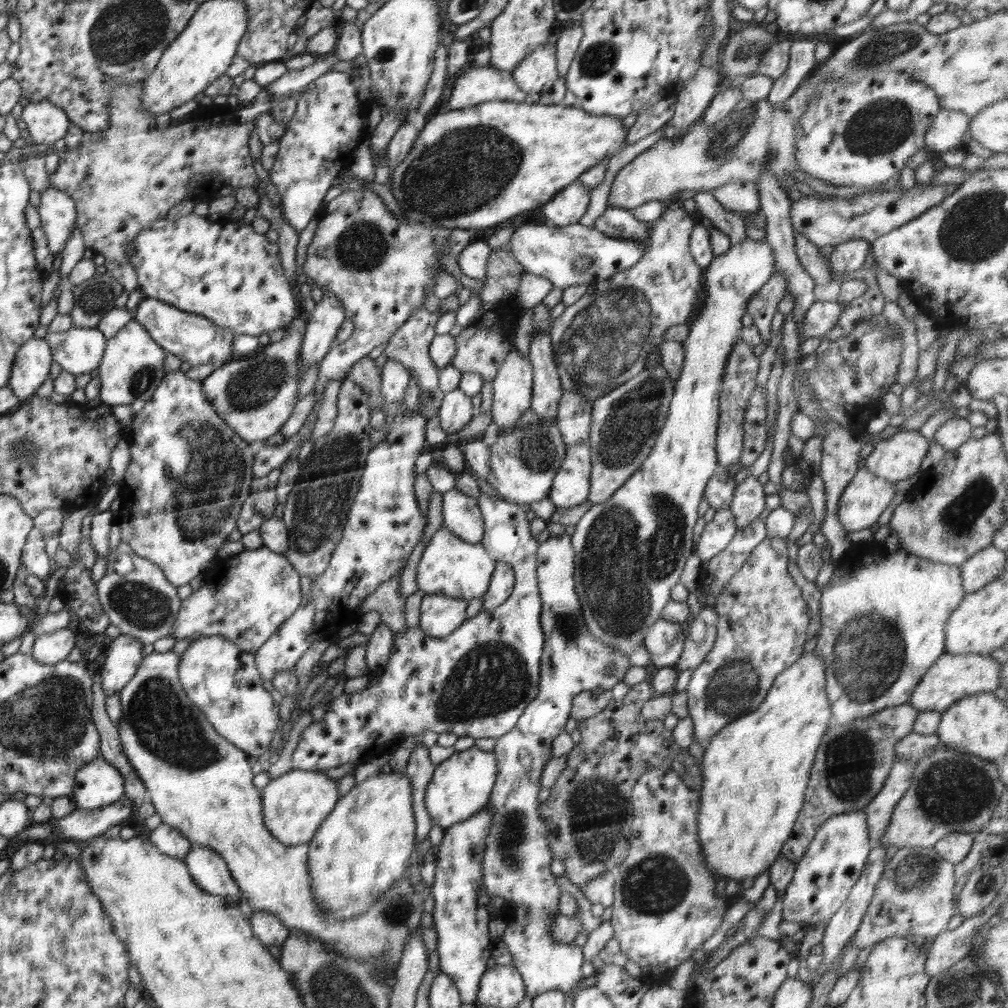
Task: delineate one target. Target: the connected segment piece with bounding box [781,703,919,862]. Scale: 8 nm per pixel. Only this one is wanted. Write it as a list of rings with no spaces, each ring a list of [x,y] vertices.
[[[904,703],[886,707],[851,723],[828,727],[810,769],[804,804],[790,838],[781,848],[784,857],[793,862],[799,861],[823,822],[835,814],[864,809],[873,801],[884,786],[891,766],[898,760],[895,754],[896,743],[913,731],[918,713],[912,705]]]

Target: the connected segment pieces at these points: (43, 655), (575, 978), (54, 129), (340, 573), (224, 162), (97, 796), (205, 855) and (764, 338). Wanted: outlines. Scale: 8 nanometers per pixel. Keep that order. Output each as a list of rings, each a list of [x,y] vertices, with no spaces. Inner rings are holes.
[[[69,627],[35,638],[31,654],[38,662],[56,664],[68,658],[74,648],[74,632]]]
[[[566,533],[561,536],[550,536],[537,547],[535,558],[537,566],[537,581],[542,612],[540,622],[544,631],[545,641],[541,656],[541,669],[539,680],[539,691],[536,698],[526,706],[524,712],[519,716],[514,728],[505,736],[498,738],[493,753],[497,762],[498,772],[494,783],[489,803],[493,814],[492,826],[486,837],[486,848],[483,852],[481,865],[483,868],[483,884],[485,891],[490,897],[500,896],[506,901],[505,907],[514,910],[514,920],[508,921],[504,934],[499,939],[506,944],[512,955],[512,966],[518,970],[525,983],[525,993],[534,998],[548,990],[560,990],[566,995],[578,988],[584,977],[582,977],[582,964],[584,964],[583,952],[576,944],[562,944],[554,942],[549,935],[551,922],[560,914],[558,899],[560,889],[553,873],[550,871],[550,863],[553,854],[549,847],[549,828],[545,820],[539,815],[538,801],[540,788],[540,775],[546,763],[553,758],[551,749],[554,738],[560,736],[564,731],[566,721],[571,717],[572,699],[582,691],[597,690],[604,688],[611,690],[623,679],[623,674],[631,667],[629,657],[612,650],[605,642],[596,640],[587,629],[583,620],[582,607],[575,592],[575,580],[573,579],[575,564],[573,561],[574,551],[571,546],[571,536]],[[609,666],[615,666],[615,671],[607,673]]]
[[[48,101],[30,102],[22,109],[20,124],[26,136],[36,144],[50,144],[64,138],[72,127],[61,107]]]
[[[388,359],[381,372],[381,393],[385,398],[384,413],[386,414],[386,427],[384,437],[378,444],[374,444],[367,454],[364,464],[358,493],[352,502],[348,512],[346,525],[340,542],[331,554],[326,570],[314,578],[311,583],[310,599],[302,599],[300,607],[280,626],[279,629],[255,652],[257,671],[263,680],[272,680],[282,670],[294,669],[296,663],[314,640],[337,635],[342,628],[346,628],[352,622],[358,622],[360,606],[362,602],[376,592],[378,586],[396,573],[402,572],[412,550],[421,540],[427,519],[424,519],[418,501],[415,497],[414,485],[417,473],[415,462],[424,448],[426,441],[426,423],[428,418],[417,412],[401,410],[401,402],[411,379],[409,370],[397,360]]]
[[[143,80],[138,82],[118,82],[115,86],[115,90],[111,92],[111,100],[107,107],[109,108],[108,114],[108,129],[104,131],[97,131],[96,133],[83,132],[83,139],[81,140],[80,146],[76,151],[66,150],[62,157],[59,159],[58,166],[53,173],[50,173],[50,184],[52,187],[65,192],[74,200],[75,209],[77,210],[77,217],[75,220],[75,226],[78,226],[82,233],[82,238],[84,239],[86,249],[92,252],[92,255],[102,254],[105,257],[105,262],[103,266],[105,267],[106,273],[113,275],[122,286],[125,286],[126,292],[132,292],[134,289],[139,289],[139,284],[137,281],[137,272],[134,268],[128,266],[128,259],[125,255],[126,247],[129,242],[133,242],[137,238],[141,230],[148,228],[153,225],[153,222],[157,220],[162,220],[168,214],[170,208],[174,208],[176,204],[186,201],[187,199],[193,199],[199,202],[205,194],[207,194],[207,184],[204,181],[204,176],[208,174],[218,174],[218,182],[226,182],[227,185],[231,185],[233,188],[238,186],[247,186],[248,188],[256,186],[259,184],[259,178],[254,171],[253,160],[251,154],[249,153],[249,138],[252,132],[256,132],[256,119],[247,124],[236,124],[236,126],[228,126],[228,128],[212,128],[212,130],[190,130],[188,124],[180,124],[180,126],[174,126],[172,124],[168,125],[168,128],[161,132],[158,130],[157,122],[154,116],[148,115],[148,112],[143,112],[141,107],[141,90],[144,89]]]
[[[98,757],[78,770],[76,784],[70,794],[75,806],[80,810],[102,809],[104,806],[112,805],[124,796],[125,779],[117,767],[112,766],[105,759]]]
[[[192,844],[183,858],[192,878],[206,891],[222,898],[225,904],[239,906],[240,889],[227,864],[216,851]]]
[[[773,274],[769,281],[756,291],[747,302],[746,314],[752,316],[757,326],[762,344],[770,344],[774,334],[771,331],[771,320],[777,312],[777,306],[787,294],[787,280],[780,274]]]

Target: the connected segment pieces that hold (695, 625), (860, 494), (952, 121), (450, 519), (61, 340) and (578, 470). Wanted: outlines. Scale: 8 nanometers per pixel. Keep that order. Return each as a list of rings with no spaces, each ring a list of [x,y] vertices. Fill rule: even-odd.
[[[712,605],[702,608],[700,614],[684,625],[685,641],[680,660],[674,665],[678,670],[694,670],[714,646],[717,637],[718,614]]]
[[[858,468],[838,502],[840,525],[847,533],[874,527],[895,496],[893,483]]]
[[[941,108],[926,132],[925,145],[941,153],[963,147],[971,121],[963,112]]]
[[[452,490],[445,495],[446,508],[442,510],[444,528],[468,543],[480,543],[484,522],[477,500]]]
[[[72,327],[66,332],[45,335],[53,353],[53,362],[72,374],[89,374],[101,364],[108,339],[96,327]]]
[[[589,443],[567,446],[548,497],[554,507],[570,509],[584,503],[590,492],[591,470]]]

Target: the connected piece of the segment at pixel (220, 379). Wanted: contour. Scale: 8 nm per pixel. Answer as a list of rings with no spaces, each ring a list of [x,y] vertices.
[[[298,312],[282,340],[260,346],[242,359],[228,360],[203,380],[202,392],[216,414],[247,443],[264,441],[279,432],[298,402],[299,354],[308,315]]]

